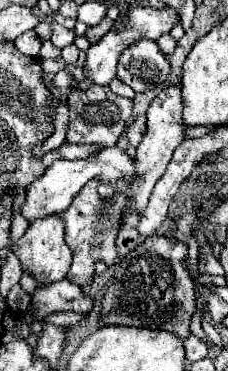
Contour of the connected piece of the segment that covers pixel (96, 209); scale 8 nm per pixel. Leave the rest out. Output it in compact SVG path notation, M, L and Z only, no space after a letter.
M86 184L72 200L72 204L60 212L60 218L64 220L64 238L66 244L72 250L72 266L68 270L68 280L76 282L76 284L88 284L92 282L94 276L94 264L96 262L106 262L112 264L116 254L116 234L120 230L120 216L122 216L122 208L126 204L126 196L112 196L110 198L110 208L104 208L102 198L98 194L98 184Z

